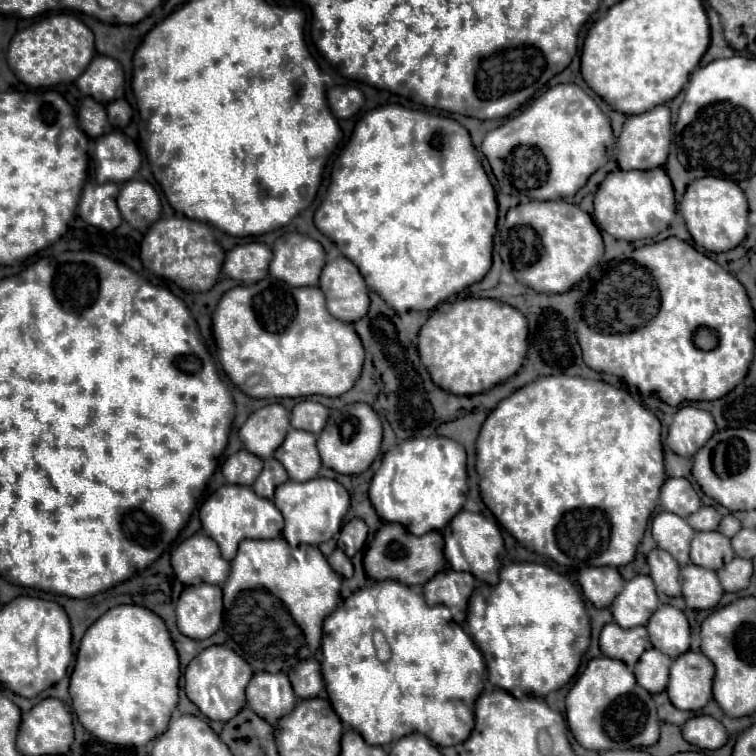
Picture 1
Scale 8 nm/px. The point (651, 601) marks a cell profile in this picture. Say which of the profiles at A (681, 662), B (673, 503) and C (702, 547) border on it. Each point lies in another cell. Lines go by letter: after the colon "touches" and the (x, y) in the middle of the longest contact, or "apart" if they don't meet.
A: apart
B: apart
C: apart

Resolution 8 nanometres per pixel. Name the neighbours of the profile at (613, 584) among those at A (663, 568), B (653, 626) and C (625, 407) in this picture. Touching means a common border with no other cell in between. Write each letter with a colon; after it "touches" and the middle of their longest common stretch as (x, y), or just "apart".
A: apart
B: apart
C: touches (598, 566)

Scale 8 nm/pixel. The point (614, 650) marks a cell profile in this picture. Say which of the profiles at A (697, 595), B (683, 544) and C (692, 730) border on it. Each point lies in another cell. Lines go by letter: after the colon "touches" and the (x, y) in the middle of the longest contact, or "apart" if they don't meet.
A: apart
B: apart
C: apart

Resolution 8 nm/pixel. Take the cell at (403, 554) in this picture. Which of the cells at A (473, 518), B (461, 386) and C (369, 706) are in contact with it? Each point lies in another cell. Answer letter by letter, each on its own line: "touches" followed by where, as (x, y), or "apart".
A: touches (443, 547)
B: apart
C: touches (395, 580)

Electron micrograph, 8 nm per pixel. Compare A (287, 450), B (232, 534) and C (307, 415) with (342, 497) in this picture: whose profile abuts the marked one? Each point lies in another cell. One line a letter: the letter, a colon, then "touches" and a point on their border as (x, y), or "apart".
A: touches (304, 480)
B: touches (281, 516)
C: apart

